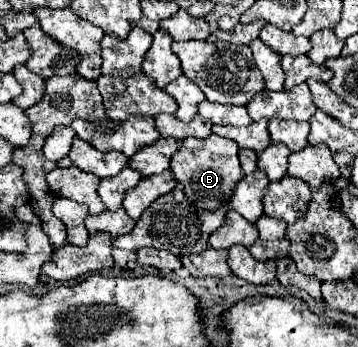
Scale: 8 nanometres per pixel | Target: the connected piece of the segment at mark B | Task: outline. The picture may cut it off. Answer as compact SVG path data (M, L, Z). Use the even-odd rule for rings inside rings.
M211 133L209 139L195 139L187 137L179 151L173 155L171 171L177 177L179 185L183 185L185 195L199 207L199 209L219 209L227 207L229 191L233 191L233 185L243 177L243 173L253 173L257 169L257 153L251 149L241 149L231 139L219 137ZM241 159L241 165L239 165ZM243 167L243 171L241 171Z

